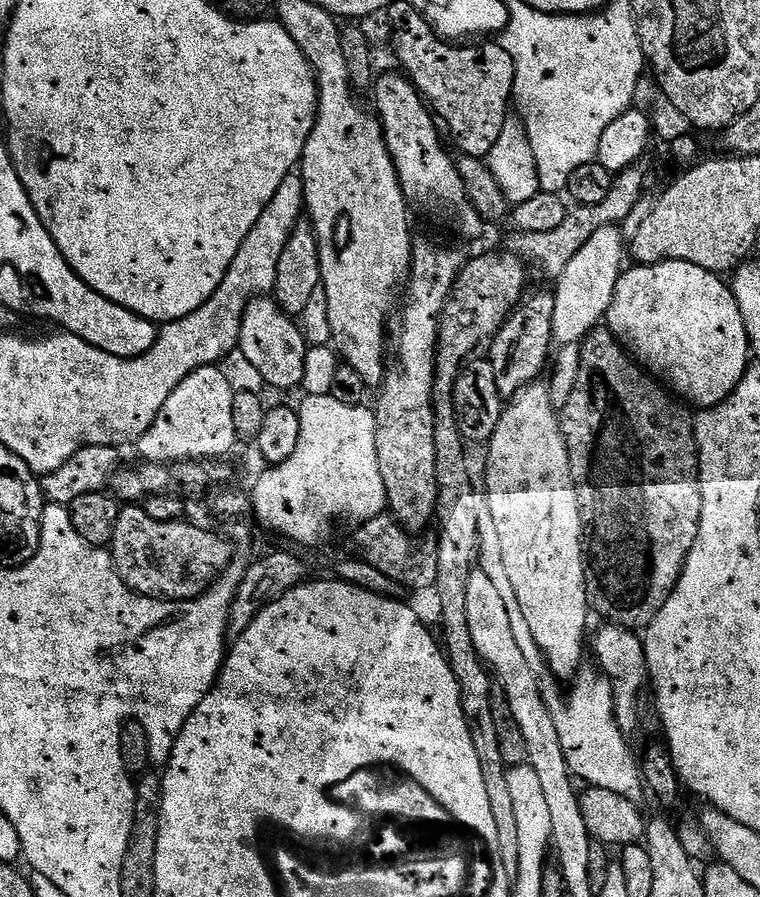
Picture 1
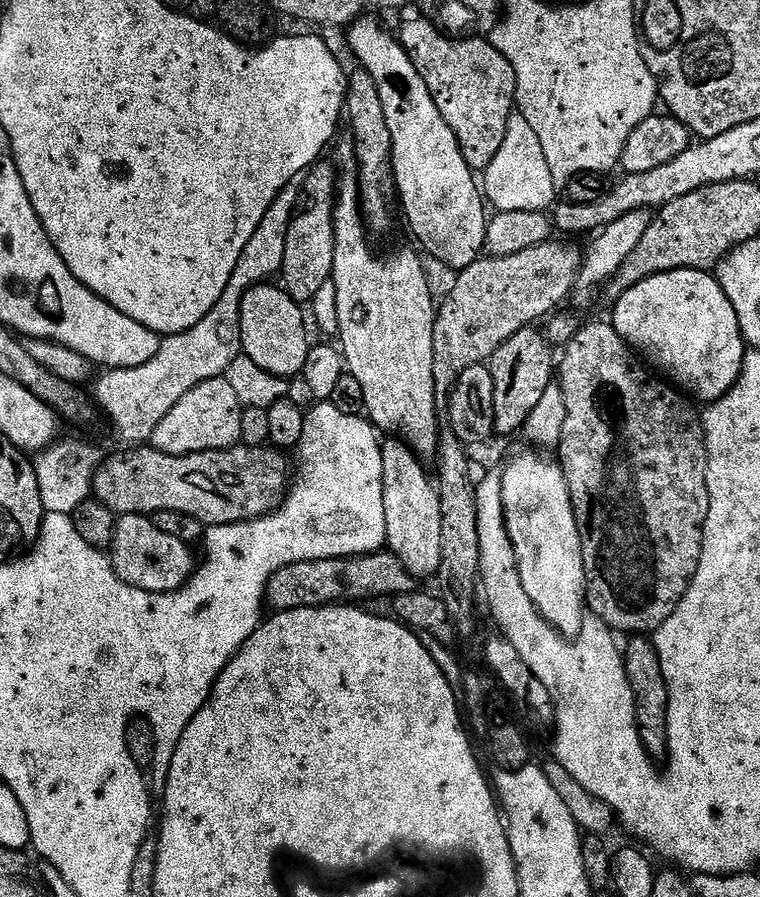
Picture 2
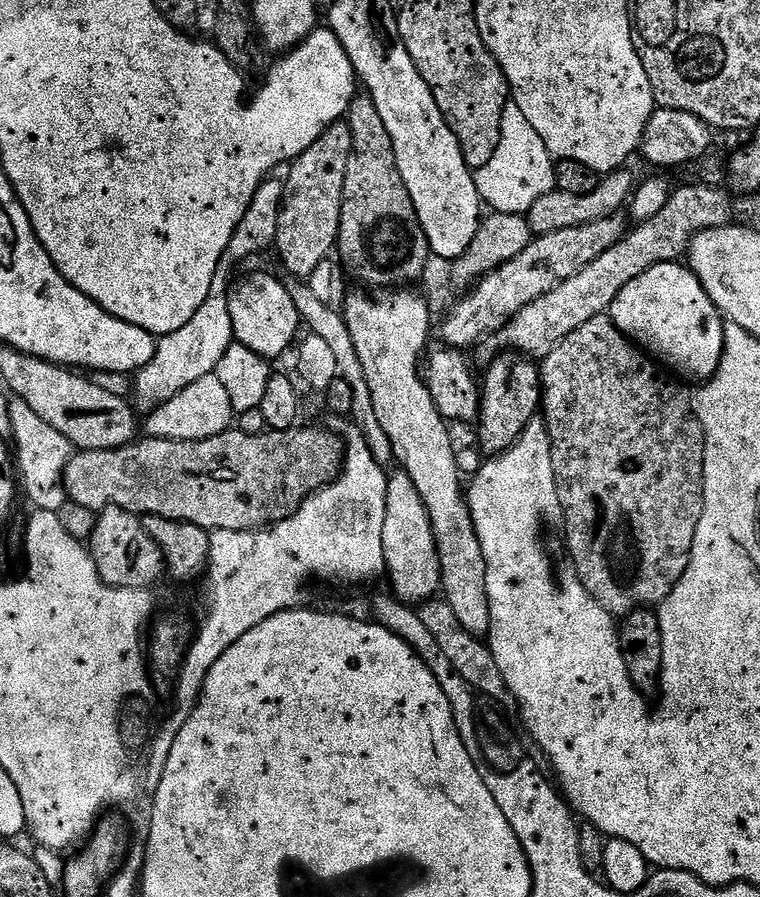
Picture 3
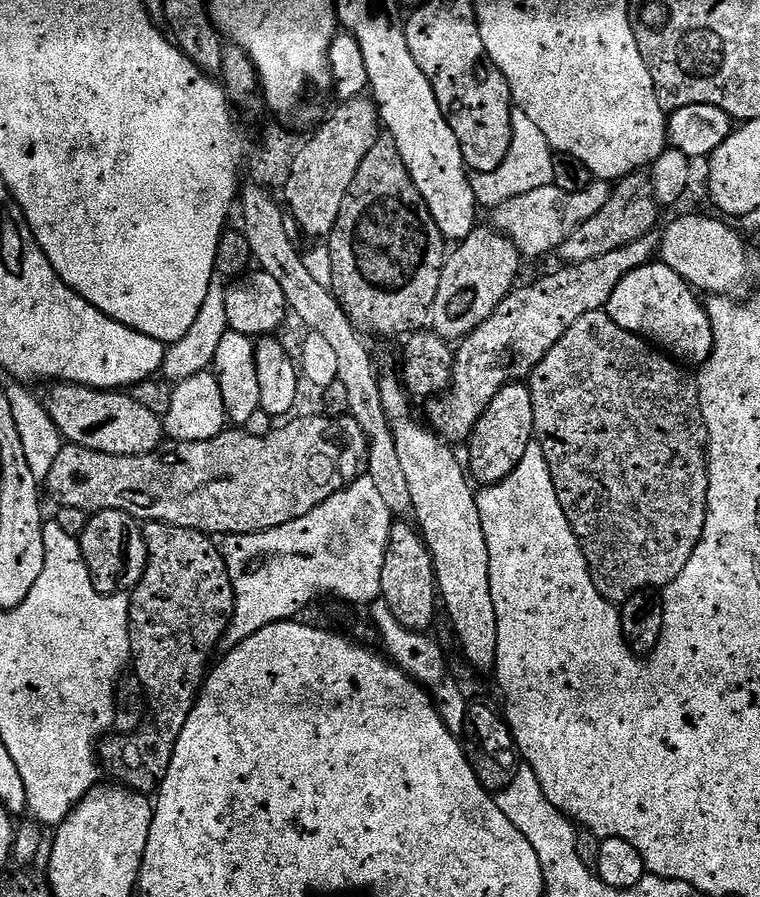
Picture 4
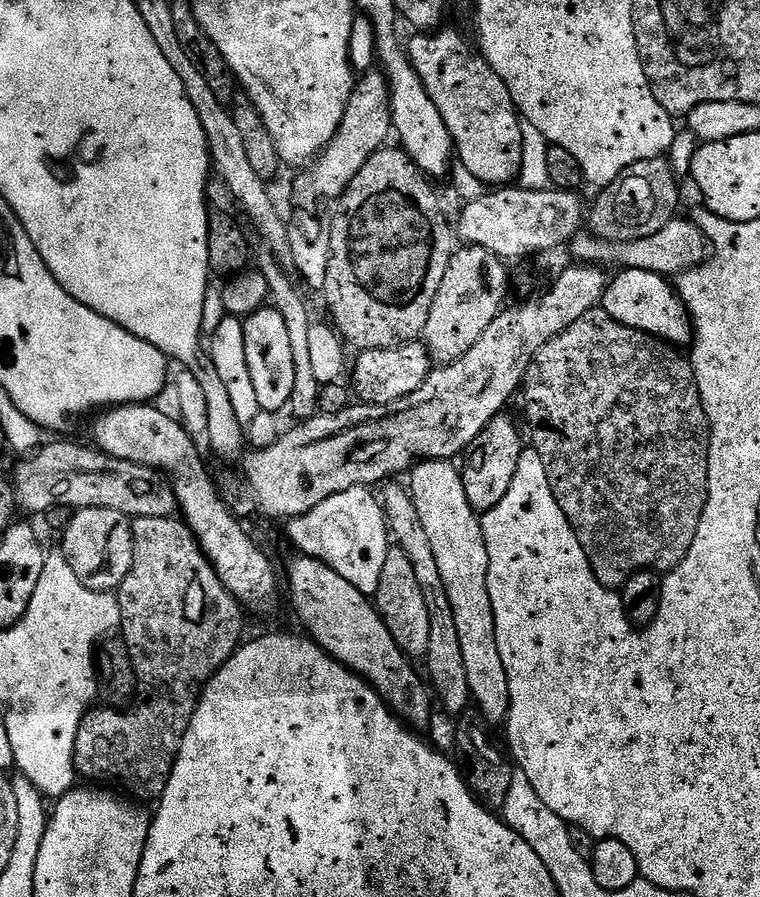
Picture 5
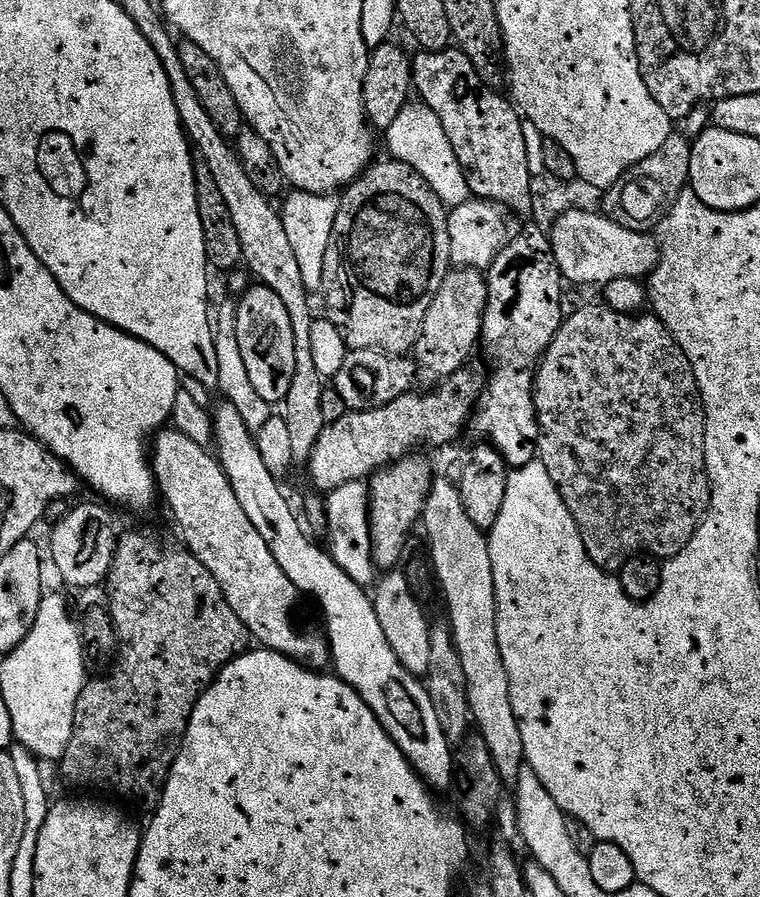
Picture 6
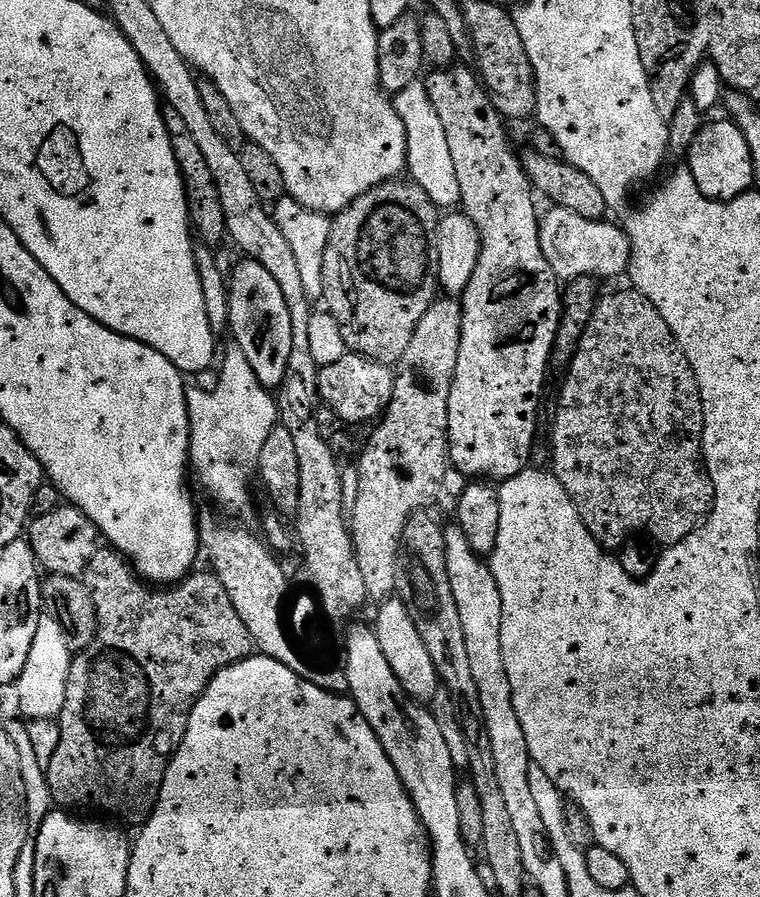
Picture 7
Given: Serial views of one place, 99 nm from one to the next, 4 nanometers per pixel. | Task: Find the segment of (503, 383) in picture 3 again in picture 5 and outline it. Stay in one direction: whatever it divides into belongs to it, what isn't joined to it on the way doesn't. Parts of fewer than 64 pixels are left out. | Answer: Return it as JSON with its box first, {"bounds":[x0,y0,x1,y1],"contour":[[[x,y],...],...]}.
{"bounds":[460,413,524,512],"contour":[[[500,413],[487,424],[468,448],[464,456],[466,460],[460,468],[467,501],[477,512],[488,511],[502,502],[510,490],[510,483],[514,480],[514,473],[521,460],[524,442],[515,420],[509,414]]]}

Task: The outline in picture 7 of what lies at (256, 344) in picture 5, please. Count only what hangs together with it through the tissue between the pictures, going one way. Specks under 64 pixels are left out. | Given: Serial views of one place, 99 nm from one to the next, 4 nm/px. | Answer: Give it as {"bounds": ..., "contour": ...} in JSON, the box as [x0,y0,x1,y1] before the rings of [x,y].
{"bounds":[228,258,294,390],"contour":[[[244,258],[241,261],[241,264],[230,272],[228,280],[230,332],[231,335],[236,335],[235,347],[242,354],[246,354],[248,361],[255,366],[256,372],[264,381],[265,388],[276,390],[286,378],[286,370],[290,366],[290,350],[294,342],[290,306],[286,306],[286,298],[282,296],[282,289],[278,281],[274,278],[274,274],[270,274],[270,270],[266,270],[266,266],[251,258]]]}

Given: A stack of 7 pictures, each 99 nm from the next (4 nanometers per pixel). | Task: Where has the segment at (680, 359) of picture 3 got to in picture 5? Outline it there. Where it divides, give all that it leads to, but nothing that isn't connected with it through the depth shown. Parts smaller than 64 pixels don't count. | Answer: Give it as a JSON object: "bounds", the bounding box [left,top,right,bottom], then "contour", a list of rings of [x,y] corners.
{"bounds":[602,268,694,346],"contour":[[[624,268],[617,272],[620,273],[609,279],[602,301],[603,310],[610,314],[610,318],[622,322],[622,326],[630,326],[660,340],[667,340],[673,346],[691,345],[694,339],[692,318],[669,277],[637,268]]]}

